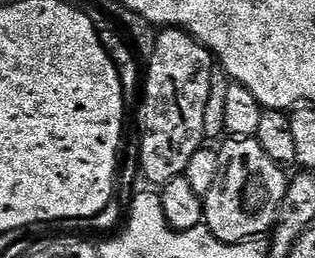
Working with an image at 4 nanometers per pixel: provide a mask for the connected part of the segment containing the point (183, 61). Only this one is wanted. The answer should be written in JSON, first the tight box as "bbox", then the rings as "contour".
{"bbox":[138,27,216,185],"contour":[[[167,27],[159,30],[156,49],[152,49],[147,63],[150,64],[144,67],[144,90],[140,95],[142,112],[138,115],[138,131],[142,134],[142,140],[138,143],[138,159],[142,162],[143,177],[150,182],[147,184],[161,185],[185,175],[188,161],[192,161],[192,153],[204,146],[205,139],[202,138],[206,135],[206,106],[210,103],[216,60],[199,39],[180,27]]]}

